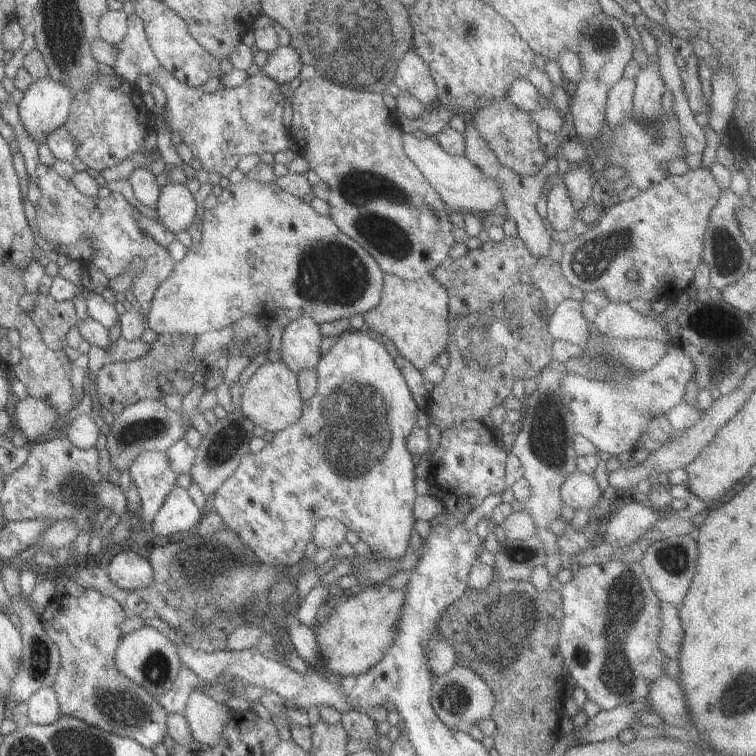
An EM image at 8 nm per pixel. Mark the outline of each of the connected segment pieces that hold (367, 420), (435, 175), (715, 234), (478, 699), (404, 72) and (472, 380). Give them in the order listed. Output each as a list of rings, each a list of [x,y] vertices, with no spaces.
[[[352,328],[338,336],[338,340],[328,349],[328,352],[319,358],[318,366],[315,369],[317,370],[316,394],[304,402],[300,418],[294,424],[274,433],[272,440],[267,442],[262,450],[256,453],[249,452],[236,468],[236,472],[210,496],[208,509],[216,512],[224,520],[224,524],[250,546],[260,562],[270,566],[296,565],[302,558],[305,558],[304,551],[306,544],[311,541],[314,525],[326,517],[337,518],[350,532],[356,532],[360,540],[370,546],[371,557],[384,560],[402,558],[408,549],[410,534],[412,534],[412,528],[414,528],[416,521],[413,515],[413,504],[417,497],[414,489],[414,482],[416,482],[415,466],[412,461],[412,454],[406,446],[406,437],[417,424],[419,412],[419,408],[406,384],[406,379],[380,340],[376,340],[370,332]]]
[[[402,133],[404,154],[418,167],[423,177],[440,194],[450,211],[477,213],[484,216],[494,210],[499,202],[504,202],[504,194],[500,186],[482,174],[482,170],[472,164],[465,155],[448,154],[434,138],[416,138],[413,133]]]
[[[728,189],[720,191],[718,202],[710,211],[701,260],[710,266],[710,287],[718,288],[718,290],[735,283],[749,271],[748,262],[754,252],[742,236],[740,226],[738,226],[738,218],[736,218],[736,210],[742,207],[744,207],[742,197]]]
[[[454,665],[442,676],[435,676],[431,688],[431,703],[440,720],[451,729],[467,732],[479,721],[488,719],[496,704],[490,686],[472,669]]]
[[[412,48],[398,60],[393,81],[402,92],[411,94],[426,106],[438,102],[438,88],[429,66]]]
[[[505,236],[502,242],[488,241],[480,248],[469,250],[464,256],[448,257],[443,260],[431,275],[438,284],[442,284],[449,294],[449,332],[447,352],[450,355],[444,378],[435,384],[429,394],[425,412],[430,423],[438,426],[440,434],[454,424],[466,421],[483,421],[492,408],[499,406],[512,392],[512,386],[518,380],[536,378],[541,370],[552,360],[551,352],[554,338],[538,340],[538,346],[526,346],[524,350],[524,322],[530,322],[530,334],[542,330],[542,318],[547,318],[556,310],[556,306],[566,299],[584,298],[583,290],[572,286],[564,278],[561,266],[550,257],[532,256],[519,236]]]

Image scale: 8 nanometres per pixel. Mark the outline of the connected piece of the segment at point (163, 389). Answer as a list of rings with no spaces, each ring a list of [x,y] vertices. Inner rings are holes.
[[[160,333],[144,356],[131,361],[107,360],[95,373],[95,389],[102,408],[115,414],[142,399],[161,400],[172,393],[185,397],[196,386],[192,381],[194,372],[201,364],[213,364],[212,359],[199,361],[192,356],[196,338],[188,333]]]

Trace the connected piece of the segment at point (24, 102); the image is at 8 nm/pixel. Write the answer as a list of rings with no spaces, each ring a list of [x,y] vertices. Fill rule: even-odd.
[[[50,75],[36,80],[24,91],[19,103],[22,128],[32,140],[43,144],[48,134],[64,126],[68,120],[72,100],[72,90],[66,84],[52,80]]]

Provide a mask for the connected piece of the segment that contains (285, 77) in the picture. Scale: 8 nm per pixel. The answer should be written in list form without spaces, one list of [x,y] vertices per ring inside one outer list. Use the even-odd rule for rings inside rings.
[[[290,45],[279,46],[270,53],[262,68],[262,74],[266,74],[279,85],[286,84],[298,77],[302,65],[303,62],[297,50]]]

